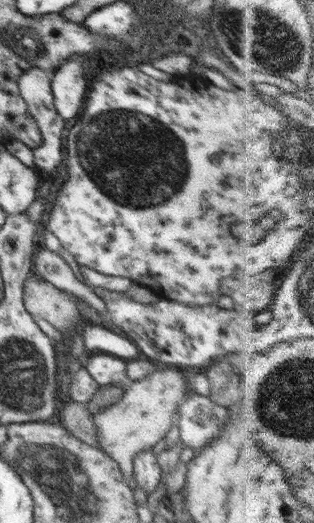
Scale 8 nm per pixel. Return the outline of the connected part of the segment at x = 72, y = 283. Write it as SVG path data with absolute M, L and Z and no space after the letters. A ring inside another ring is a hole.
M43 249L43 251L39 251L39 254L35 255L32 263L32 272L41 276L45 281L52 283L54 287L73 294L96 309L100 314L108 312L103 300L97 296L91 287L75 277L71 267L58 253Z

